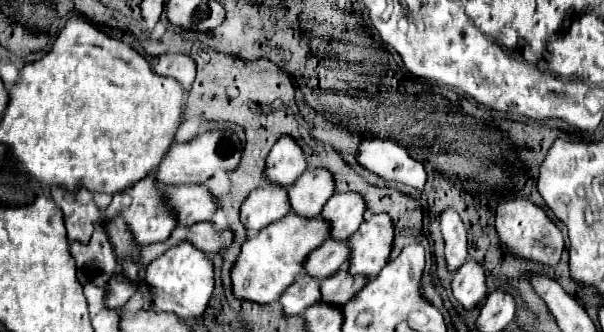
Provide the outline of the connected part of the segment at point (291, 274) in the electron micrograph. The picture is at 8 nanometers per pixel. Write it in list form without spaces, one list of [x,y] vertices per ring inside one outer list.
[[[294,212],[284,216],[282,220],[262,228],[258,236],[248,238],[242,246],[242,252],[232,268],[232,286],[238,298],[254,300],[258,304],[270,304],[280,300],[282,292],[296,280],[302,272],[302,262],[306,256],[314,252],[326,238],[330,238],[330,222],[322,216],[304,218]]]

